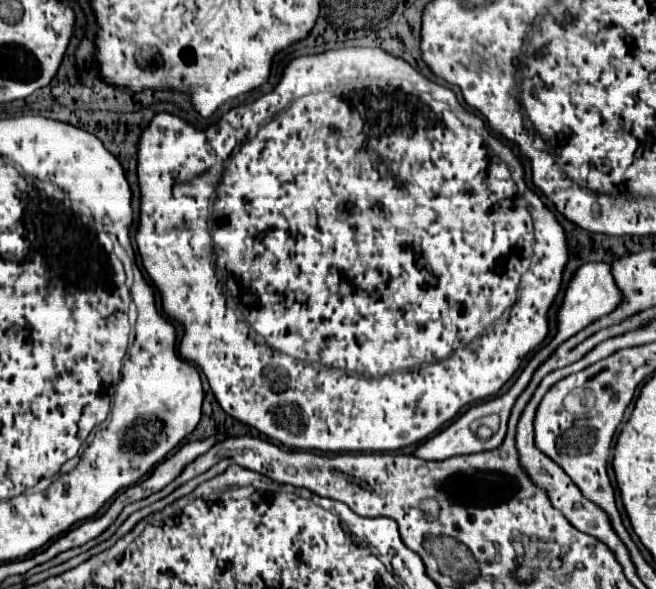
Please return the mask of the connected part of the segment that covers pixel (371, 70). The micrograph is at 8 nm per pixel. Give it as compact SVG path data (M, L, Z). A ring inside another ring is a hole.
M348 46L312 56L298 56L290 60L282 72L278 86L270 94L262 95L252 103L231 109L214 126L196 128L194 124L174 114L158 112L140 134L138 140L140 222L136 228L136 246L146 274L160 290L162 310L172 322L184 328L178 352L186 362L196 364L206 374L210 390L216 396L216 402L222 406L222 410L228 416L236 418L246 426L256 428L258 432L266 434L270 440L290 450L320 450L332 454L390 452L412 444L420 444L432 434L436 434L442 424L450 422L464 406L494 396L514 376L522 360L548 338L550 332L548 312L560 292L562 274L568 264L566 232L556 220L554 212L548 210L548 206L540 200L540 196L532 188L528 188L524 178L524 166L520 158L512 152L512 148L506 144L506 140L492 134L480 116L472 114L462 104L458 104L458 98L450 88L440 86L436 82L432 82L430 86L428 82L430 80L422 76L422 72L418 72L412 64L408 64L404 58L392 56L384 48ZM280 108L284 108L284 132L280 132ZM450 108L458 114L460 122L456 120L452 124L446 122L448 114L444 112ZM360 168L364 168L364 232L360 232L360 220L356 220L356 204L352 204L352 200L348 200L348 192L344 192L344 180L356 180L356 176L360 176ZM210 196L212 196L214 218L218 218L220 214L220 248L214 248L214 240L210 240L206 228L206 220L210 212L210 202L208 202ZM250 328L254 330L256 336L262 338L264 344L254 342L254 338L250 336Z

